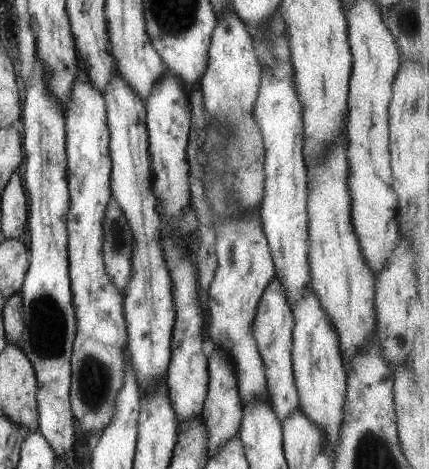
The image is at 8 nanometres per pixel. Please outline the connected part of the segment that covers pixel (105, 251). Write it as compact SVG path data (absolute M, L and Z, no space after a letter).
M107 206L100 226L100 256L104 274L122 298L132 276L133 236L119 206Z

